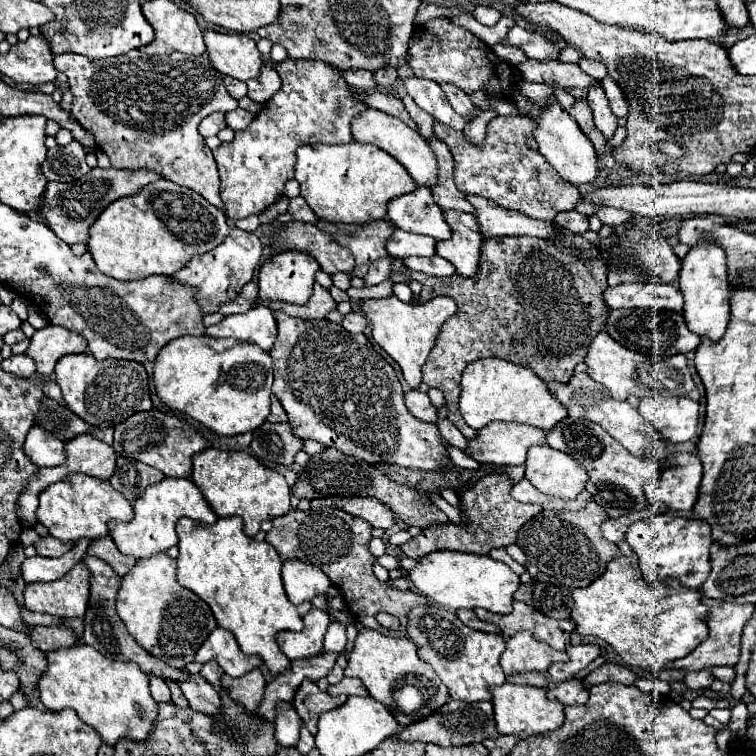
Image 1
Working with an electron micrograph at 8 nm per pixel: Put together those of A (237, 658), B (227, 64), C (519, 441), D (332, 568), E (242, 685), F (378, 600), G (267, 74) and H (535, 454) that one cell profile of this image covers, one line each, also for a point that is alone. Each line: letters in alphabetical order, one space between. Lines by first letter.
A
B
C
D F
E
G
H

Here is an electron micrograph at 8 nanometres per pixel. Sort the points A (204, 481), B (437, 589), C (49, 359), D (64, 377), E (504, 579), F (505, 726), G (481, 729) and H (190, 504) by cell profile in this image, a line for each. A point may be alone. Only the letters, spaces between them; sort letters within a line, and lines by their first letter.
A
B E
C
D
F
G
H

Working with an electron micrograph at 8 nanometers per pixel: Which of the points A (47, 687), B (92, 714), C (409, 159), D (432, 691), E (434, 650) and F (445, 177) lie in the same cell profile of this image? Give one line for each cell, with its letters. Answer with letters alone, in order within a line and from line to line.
A B
C
D
E
F

